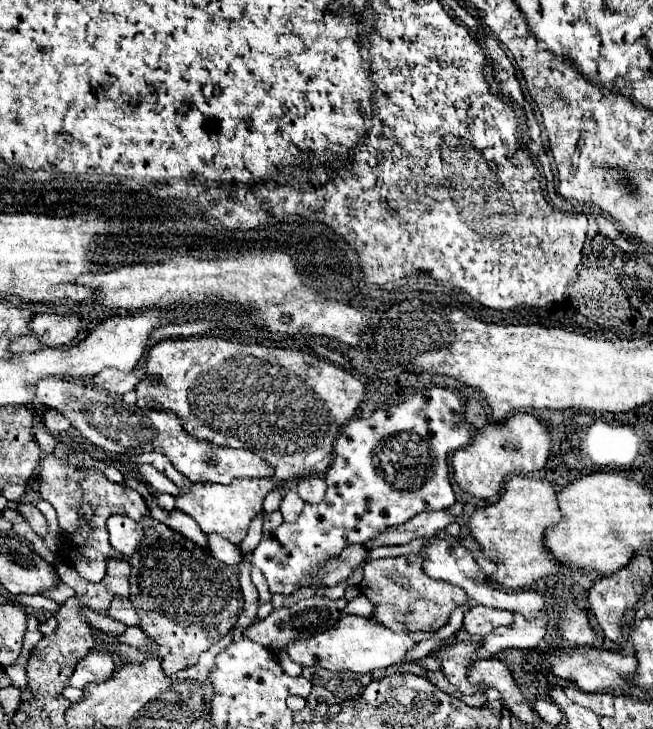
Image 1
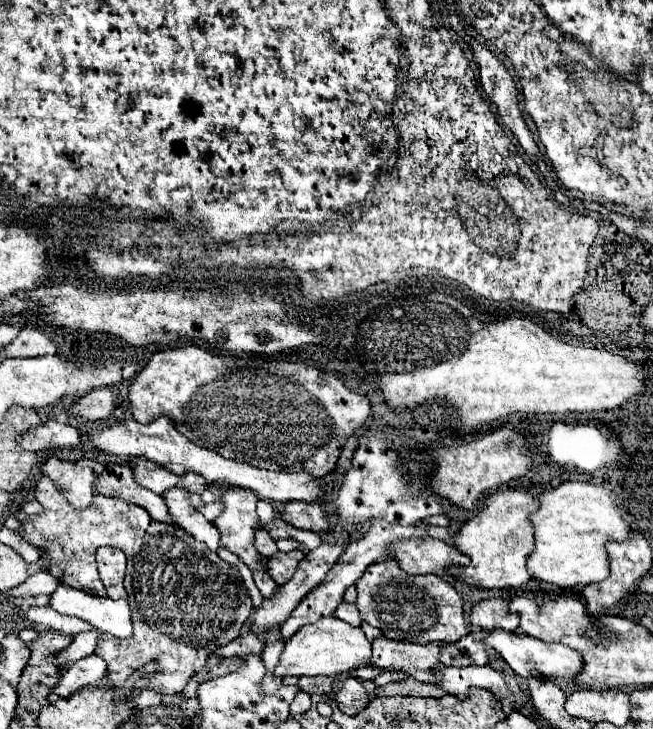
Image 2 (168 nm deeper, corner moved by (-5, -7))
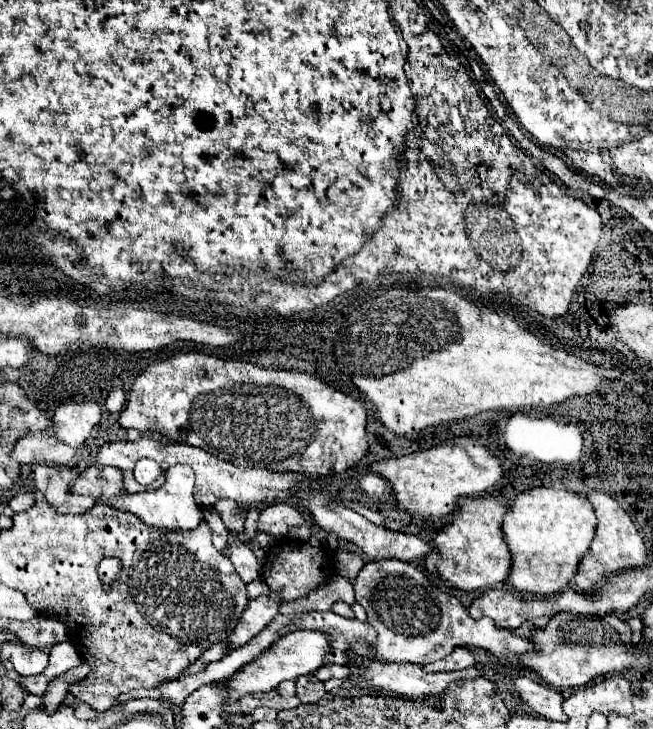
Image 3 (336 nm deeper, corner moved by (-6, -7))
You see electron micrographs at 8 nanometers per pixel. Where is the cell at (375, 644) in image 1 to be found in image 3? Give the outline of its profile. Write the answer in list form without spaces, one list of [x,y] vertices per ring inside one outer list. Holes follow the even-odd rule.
[[[294,631],[288,635],[282,635],[282,639],[274,641],[262,655],[252,659],[246,667],[242,667],[236,675],[226,679],[222,685],[226,691],[228,701],[238,701],[246,693],[266,693],[276,689],[286,679],[298,679],[302,675],[310,675],[318,671],[324,665],[324,657],[330,653],[330,645],[326,635],[320,631]]]

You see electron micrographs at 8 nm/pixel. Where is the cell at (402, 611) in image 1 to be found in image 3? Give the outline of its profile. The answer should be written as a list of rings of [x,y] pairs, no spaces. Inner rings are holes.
[[[400,559],[368,561],[354,579],[354,593],[378,635],[374,643],[366,643],[364,639],[350,643],[350,649],[362,657],[426,665],[444,659],[454,647],[482,647],[504,659],[516,659],[534,651],[530,641],[494,627],[492,619],[472,619],[456,597],[438,589],[420,569]]]

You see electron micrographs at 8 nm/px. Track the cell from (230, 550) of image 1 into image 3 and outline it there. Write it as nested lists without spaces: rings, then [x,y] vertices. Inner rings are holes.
[[[174,465],[166,471],[166,483],[156,489],[156,491],[144,491],[144,493],[134,493],[134,495],[120,495],[114,499],[102,497],[100,501],[108,507],[114,507],[118,511],[128,511],[134,513],[142,523],[152,525],[152,527],[162,527],[162,529],[194,529],[198,527],[198,521],[202,521],[202,511],[192,499],[192,489],[194,489],[194,471],[190,465]]]

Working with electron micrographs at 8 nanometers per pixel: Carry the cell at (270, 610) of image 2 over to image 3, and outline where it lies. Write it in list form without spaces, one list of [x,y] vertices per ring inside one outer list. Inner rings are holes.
[[[270,593],[268,597],[258,597],[252,599],[242,613],[236,629],[230,633],[226,639],[230,649],[238,649],[244,643],[248,643],[252,637],[256,637],[276,615],[278,615],[278,605],[282,601],[278,599],[278,593]]]

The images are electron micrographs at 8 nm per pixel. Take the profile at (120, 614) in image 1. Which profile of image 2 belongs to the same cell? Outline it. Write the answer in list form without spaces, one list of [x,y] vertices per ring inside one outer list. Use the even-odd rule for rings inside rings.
[[[61,583],[51,595],[51,607],[63,615],[85,619],[103,633],[111,633],[123,639],[133,635],[131,609],[127,599],[113,601],[109,597],[95,597]]]

